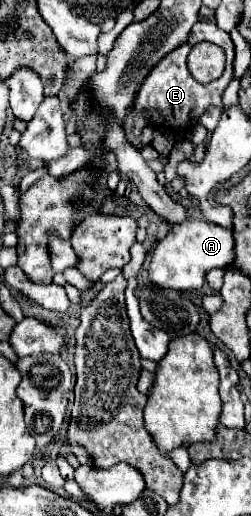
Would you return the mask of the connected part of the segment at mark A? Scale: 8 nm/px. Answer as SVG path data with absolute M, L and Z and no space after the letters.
M184 219L170 227L168 235L156 245L152 261L148 267L150 281L160 287L170 287L176 291L200 289L206 281L206 273L214 267L228 267L234 261L234 237L232 231L208 223L204 219Z

